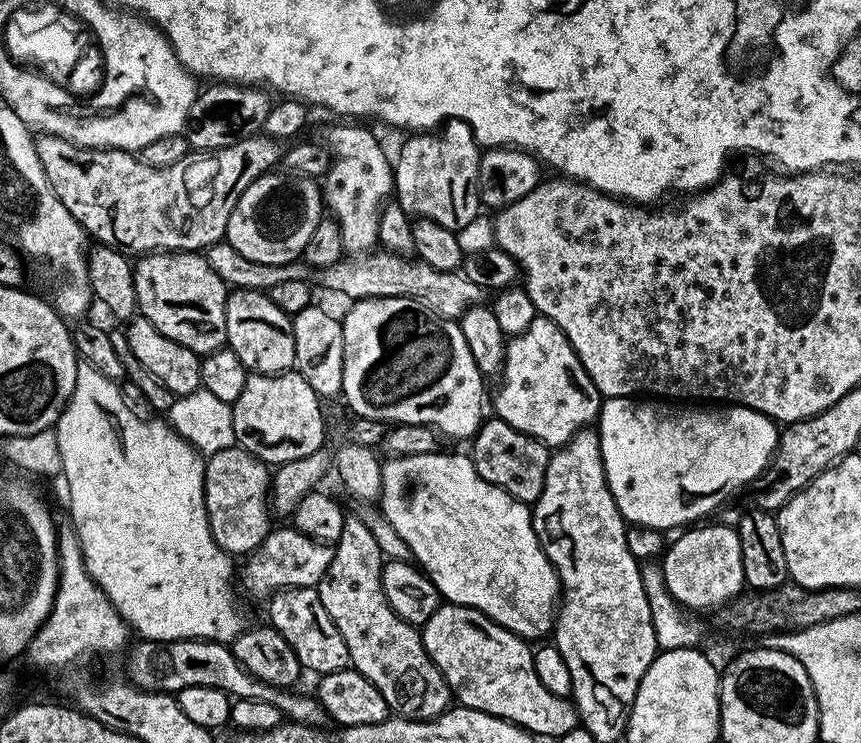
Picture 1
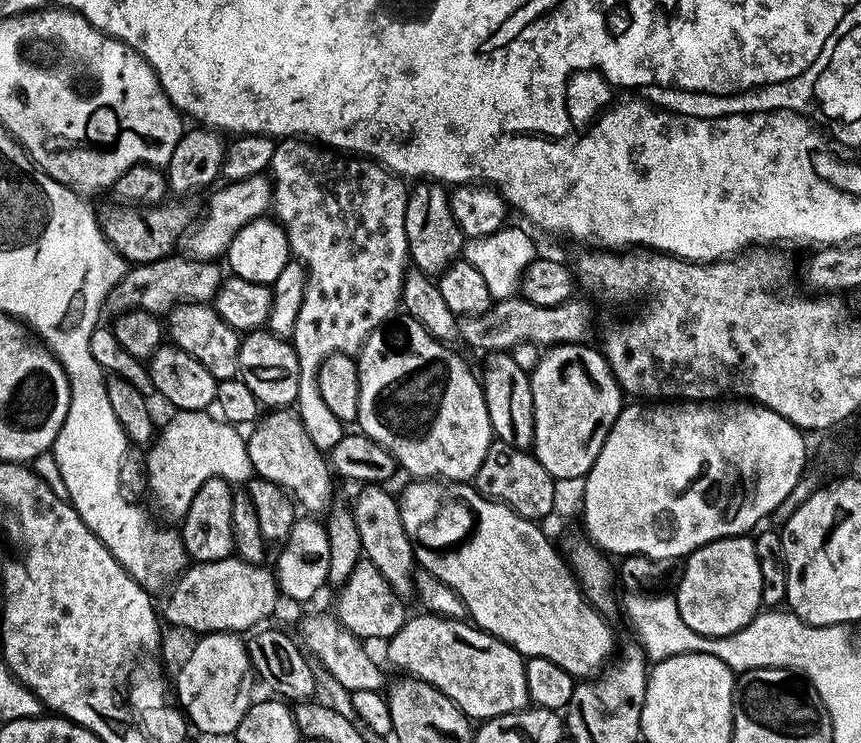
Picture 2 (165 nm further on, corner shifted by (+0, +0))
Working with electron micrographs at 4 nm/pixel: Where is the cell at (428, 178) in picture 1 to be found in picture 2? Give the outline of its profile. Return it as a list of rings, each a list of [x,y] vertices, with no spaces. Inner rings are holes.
[[[420,182],[408,193],[406,202],[406,242],[413,269],[418,269],[428,277],[439,277],[451,266],[453,261],[461,259],[466,237],[464,231],[454,222],[450,210],[449,193],[445,185],[439,182]]]

